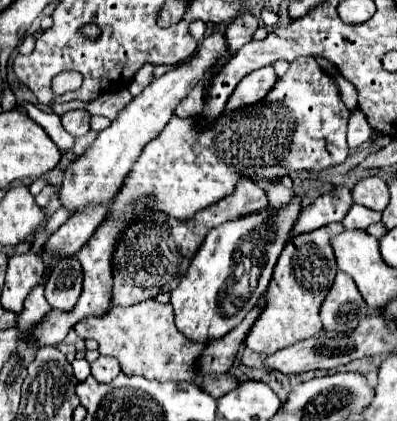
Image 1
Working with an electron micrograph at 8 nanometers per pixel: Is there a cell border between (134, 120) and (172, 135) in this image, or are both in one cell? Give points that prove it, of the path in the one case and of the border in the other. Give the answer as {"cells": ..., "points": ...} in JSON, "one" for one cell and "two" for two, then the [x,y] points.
{"cells":"two","points":[[128,177],[146,145],[149,145],[150,141],[157,139],[164,130],[164,127],[175,116]]}

